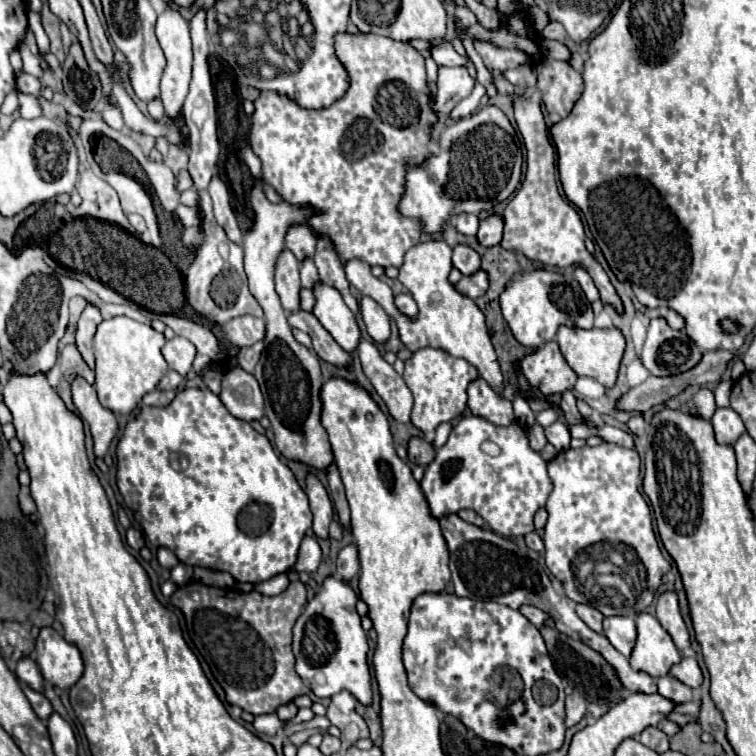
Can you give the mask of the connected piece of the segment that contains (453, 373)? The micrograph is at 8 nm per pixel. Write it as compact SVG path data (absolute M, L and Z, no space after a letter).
M421 348L413 352L413 356L405 362L405 372L403 372L403 380L415 396L411 422L421 432L431 434L441 422L451 422L457 416L461 416L463 410L467 408L467 386L475 378L477 378L477 370L467 360L453 358L443 350L435 350L435 348Z

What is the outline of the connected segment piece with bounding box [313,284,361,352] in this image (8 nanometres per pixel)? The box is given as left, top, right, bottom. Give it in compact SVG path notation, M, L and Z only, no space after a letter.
M327 284L315 286L313 292L317 298L317 304L313 308L313 314L317 316L317 320L345 352L355 352L359 348L361 328L353 312L343 302L341 294Z

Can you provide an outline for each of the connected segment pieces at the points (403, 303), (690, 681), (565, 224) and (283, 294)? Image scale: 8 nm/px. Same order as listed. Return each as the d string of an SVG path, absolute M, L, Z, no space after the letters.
M397 294L395 296L395 306L397 306L397 310L403 314L403 316L407 316L409 320L415 320L415 316L417 316L417 304L415 304L415 300L413 300L413 296L411 294Z
M693 656L681 658L681 662L671 668L671 674L677 680L691 686L693 690L697 690L701 686L701 682L703 682L703 672L701 672L701 668L699 668L699 664L697 664L697 660Z
M511 94L511 96L515 102L515 106L513 106L515 120L517 120L519 132L521 132L521 136L525 140L525 148L527 148L527 174L521 184L521 190L515 192L515 196L503 210L505 232L503 232L501 246L507 250L521 252L529 260L541 262L545 266L557 266L557 268L567 268L573 264L583 266L591 274L591 278L601 294L601 300L605 304L613 304L617 310L621 310L621 300L619 300L615 288L611 286L605 270L593 260L593 256L585 248L585 232L583 232L583 224L581 224L577 210L573 206L569 206L569 202L565 202L557 190L555 150L547 136L541 106L527 98L521 98L515 94Z
M285 250L277 260L275 290L281 298L281 304L283 304L285 312L301 310L301 306L299 306L299 290L301 290L299 262L293 256L293 252L289 252L289 250Z

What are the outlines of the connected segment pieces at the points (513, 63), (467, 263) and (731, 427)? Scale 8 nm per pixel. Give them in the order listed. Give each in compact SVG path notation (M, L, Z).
M475 42L475 50L481 54L487 70L509 70L529 62L529 56L525 52L497 48L489 42Z
M455 246L453 250L453 266L459 268L465 276L473 274L479 266L481 266L481 256L477 250L473 250L471 246Z
M717 408L717 412L711 418L711 424L715 430L717 442L727 444L727 446L733 446L737 438L745 432L745 424L741 416L731 408Z

